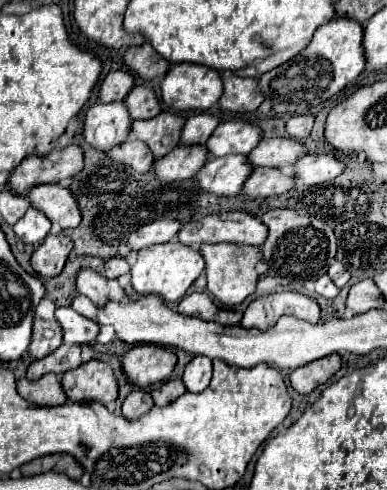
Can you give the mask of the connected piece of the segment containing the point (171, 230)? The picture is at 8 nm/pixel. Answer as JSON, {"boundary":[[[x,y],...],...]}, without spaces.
{"boundary":[[[159,219],[159,221],[147,223],[145,227],[137,229],[129,237],[127,245],[131,251],[139,251],[139,249],[147,249],[147,247],[153,247],[159,243],[167,243],[179,233],[179,229],[181,229],[181,223],[171,221],[171,219]]]}

